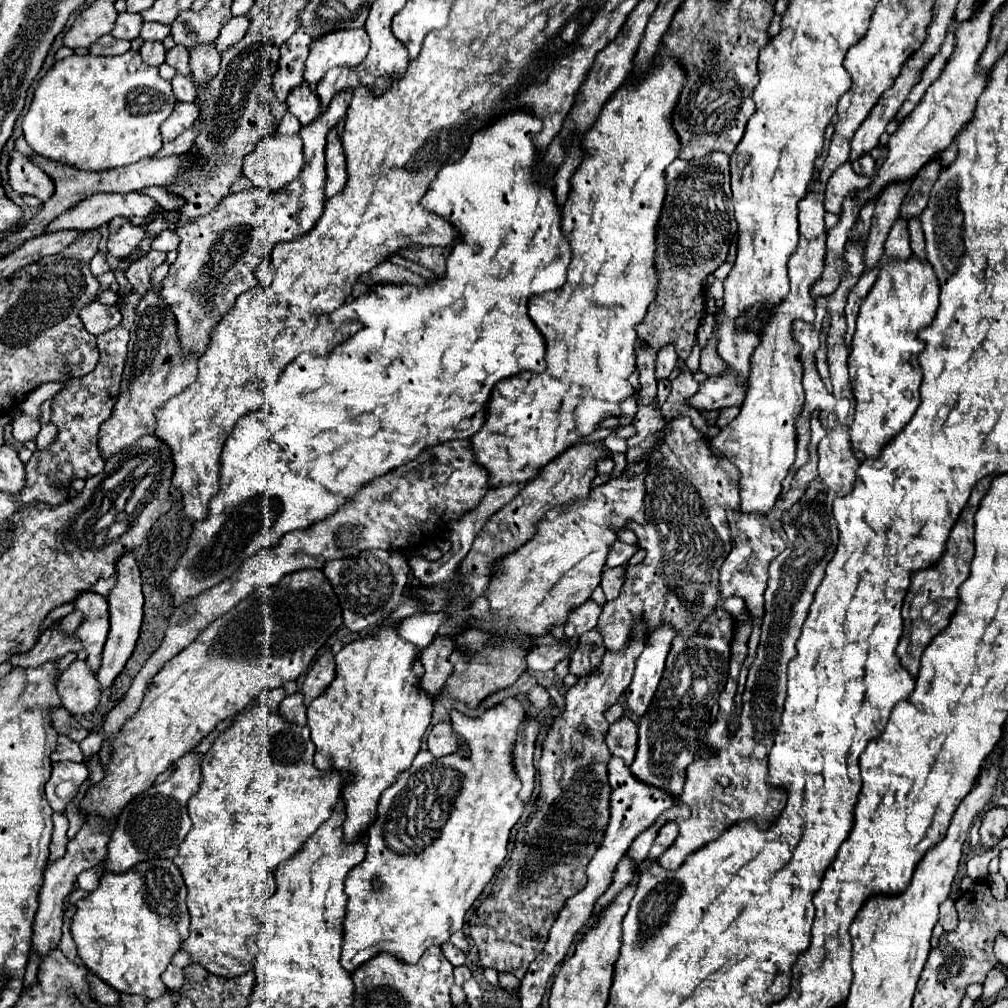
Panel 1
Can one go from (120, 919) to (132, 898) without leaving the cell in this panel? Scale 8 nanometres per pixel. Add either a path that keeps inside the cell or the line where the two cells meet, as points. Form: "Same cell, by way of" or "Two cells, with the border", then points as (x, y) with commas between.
Same cell, by way of (130, 912)

